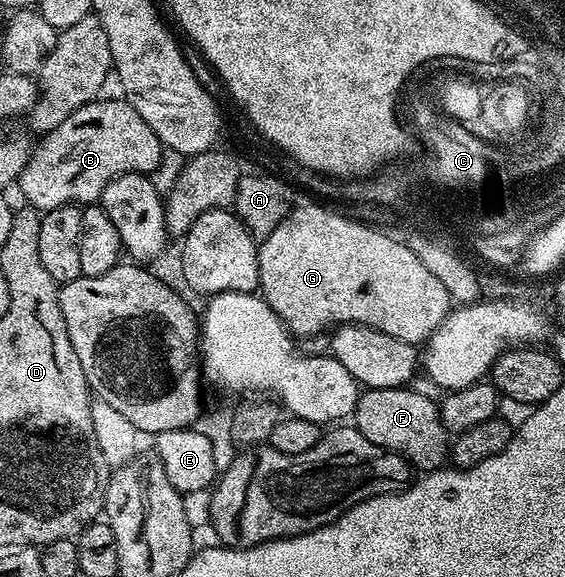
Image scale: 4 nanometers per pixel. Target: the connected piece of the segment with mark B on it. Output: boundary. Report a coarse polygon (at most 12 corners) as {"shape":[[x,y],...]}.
{"shape":[[122,97],[34,143],[17,190],[40,212],[95,204],[164,145]]}

